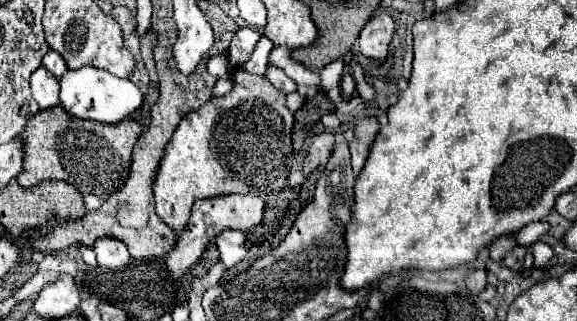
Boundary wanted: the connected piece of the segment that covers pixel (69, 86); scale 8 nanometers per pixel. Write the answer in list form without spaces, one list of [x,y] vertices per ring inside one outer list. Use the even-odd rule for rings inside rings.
[[[97,67],[67,69],[59,79],[61,83],[61,105],[73,115],[83,119],[95,119],[101,123],[119,123],[127,119],[135,109],[141,107],[143,93],[129,79],[119,79]]]

